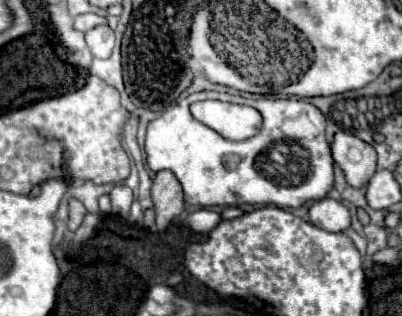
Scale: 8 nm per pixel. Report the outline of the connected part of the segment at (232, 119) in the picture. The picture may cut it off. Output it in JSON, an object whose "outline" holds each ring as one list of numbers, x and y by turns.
{"outline":[[201,101,193,103,191,113,203,125,217,131,221,137,229,141,243,141,235,139,235,129,261,129,261,115,247,105,223,103,223,101]]}

